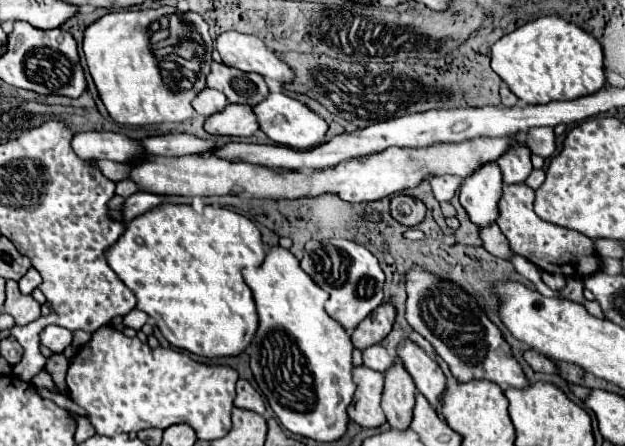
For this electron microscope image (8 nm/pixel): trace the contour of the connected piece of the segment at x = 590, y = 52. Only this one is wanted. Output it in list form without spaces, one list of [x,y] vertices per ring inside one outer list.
[[[559,16],[537,18],[497,40],[491,46],[491,68],[527,104],[575,100],[599,92],[605,84],[603,50],[597,38]]]

